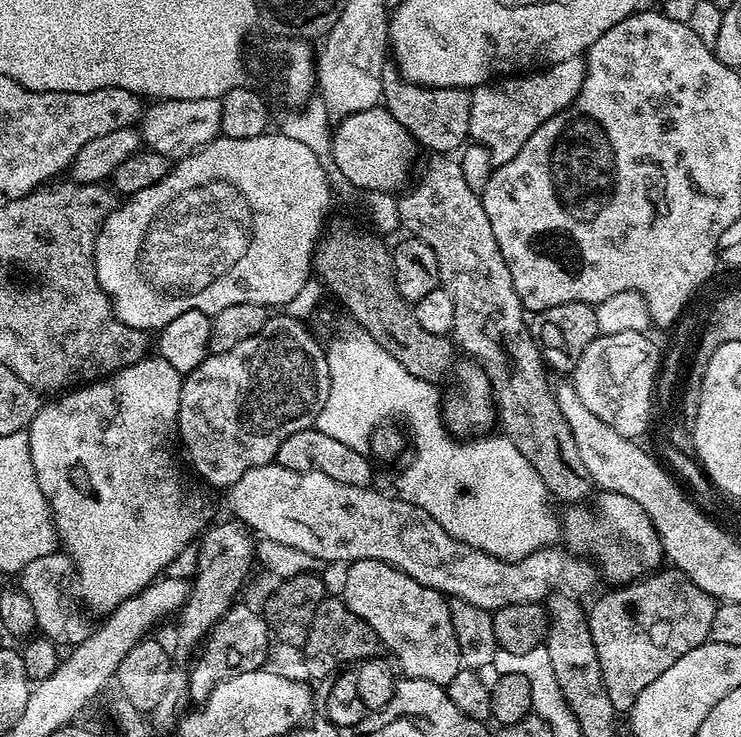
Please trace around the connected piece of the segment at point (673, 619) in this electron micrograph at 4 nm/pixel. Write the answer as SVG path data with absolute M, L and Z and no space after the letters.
M664 571L613 587L587 609L606 692L620 714L627 713L638 694L674 662L710 640L710 622L714 622L718 602L679 572Z

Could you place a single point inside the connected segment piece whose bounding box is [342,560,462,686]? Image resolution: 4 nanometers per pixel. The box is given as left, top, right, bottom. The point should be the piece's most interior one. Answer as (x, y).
(413, 621)

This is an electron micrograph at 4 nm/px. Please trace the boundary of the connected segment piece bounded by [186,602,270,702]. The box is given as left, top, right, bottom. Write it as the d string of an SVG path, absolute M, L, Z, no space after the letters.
M243 602L233 604L231 610L214 625L202 641L202 647L195 657L196 665L193 666L192 673L187 673L186 676L188 696L196 699L196 702L203 702L214 690L214 686L227 680L230 674L253 672L265 667L269 663L268 640L270 644L268 624L263 615L257 609L255 612L254 609L247 608Z

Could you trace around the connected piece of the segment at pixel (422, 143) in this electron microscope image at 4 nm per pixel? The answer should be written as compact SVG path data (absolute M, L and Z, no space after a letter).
M395 63L384 65L382 107L398 118L421 149L429 148L432 154L452 154L463 149L469 139L471 91L466 88L427 88L412 84L397 72Z

